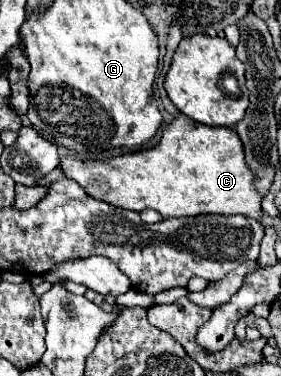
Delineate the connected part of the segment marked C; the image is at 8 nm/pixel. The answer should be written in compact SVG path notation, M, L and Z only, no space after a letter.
M179 115L163 129L163 137L157 147L139 151L133 155L121 155L109 161L81 161L75 157L67 157L59 165L65 175L77 181L87 195L107 201L121 209L141 211L141 209L155 209L163 217L195 217L201 213L219 213L219 215L247 215L249 219L263 219L261 195L255 191L255 175L251 175L243 145L239 143L239 135L231 127L207 127L203 123L195 123L187 115Z

